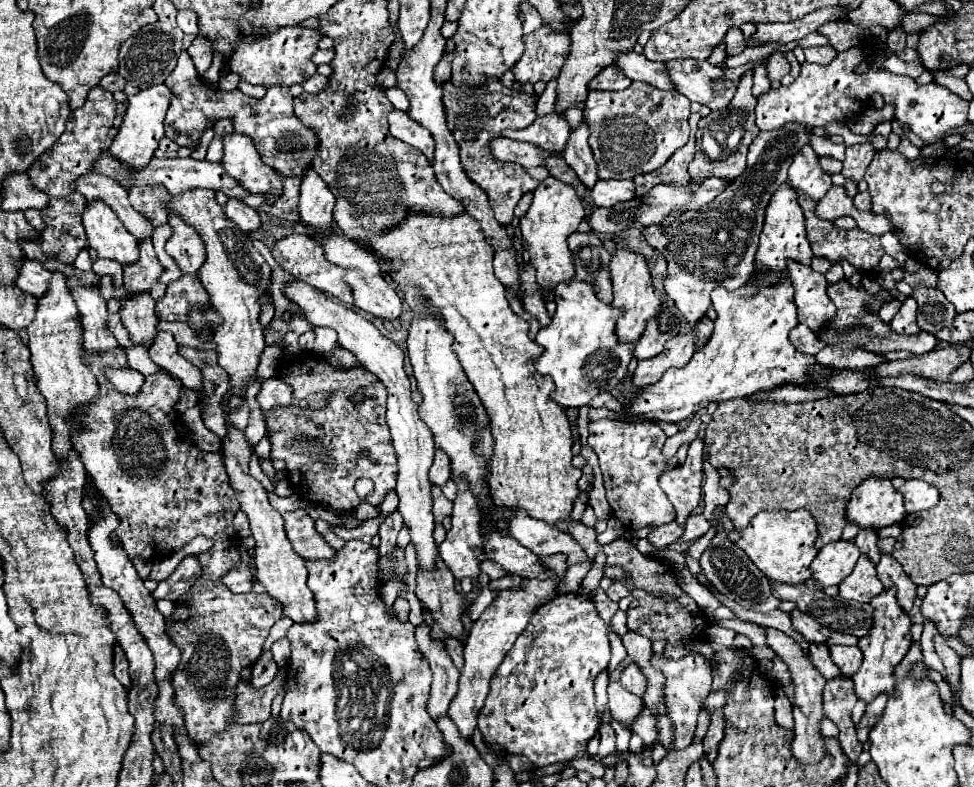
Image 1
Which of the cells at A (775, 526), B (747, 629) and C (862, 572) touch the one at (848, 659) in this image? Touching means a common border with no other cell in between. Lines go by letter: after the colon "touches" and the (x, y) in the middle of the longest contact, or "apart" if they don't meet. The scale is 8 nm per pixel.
A: apart
B: apart
C: apart

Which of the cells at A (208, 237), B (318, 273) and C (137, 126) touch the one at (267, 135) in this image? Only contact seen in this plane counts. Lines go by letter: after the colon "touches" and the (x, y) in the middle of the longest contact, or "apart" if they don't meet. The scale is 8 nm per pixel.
A: apart
B: apart
C: touches (167, 107)

